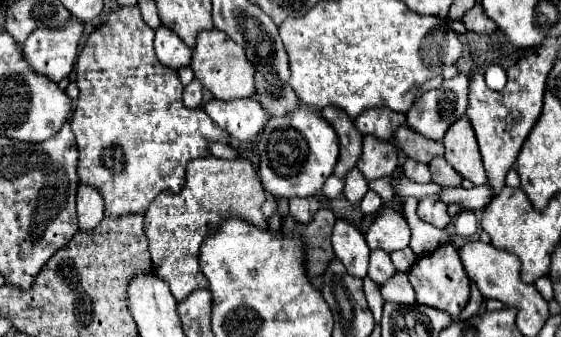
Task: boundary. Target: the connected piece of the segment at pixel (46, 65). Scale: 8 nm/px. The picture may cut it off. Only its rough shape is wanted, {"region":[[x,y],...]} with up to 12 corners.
{"region":[[83,23],[35,29],[23,57],[57,83],[73,69]]}

